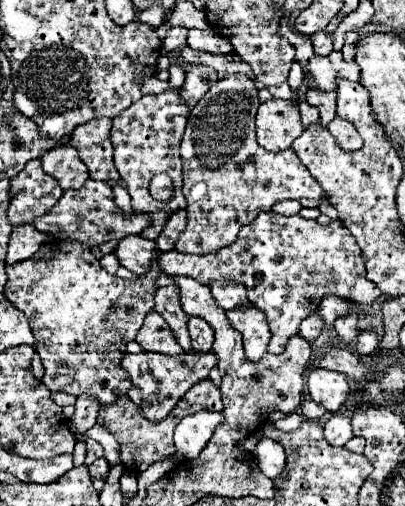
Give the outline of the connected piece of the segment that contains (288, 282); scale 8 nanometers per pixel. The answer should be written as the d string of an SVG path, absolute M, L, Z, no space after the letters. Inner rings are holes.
M263 212L255 222L241 228L239 238L231 246L205 256L187 256L175 250L163 252L159 266L165 274L189 276L207 286L221 280L241 282L247 288L249 302L267 314L273 334L267 350L273 354L279 354L287 338L297 334L301 320L319 308L323 296L335 294L359 304L373 304L381 296L379 288L365 278L361 250L339 220L323 226L301 216L287 218L277 212Z

